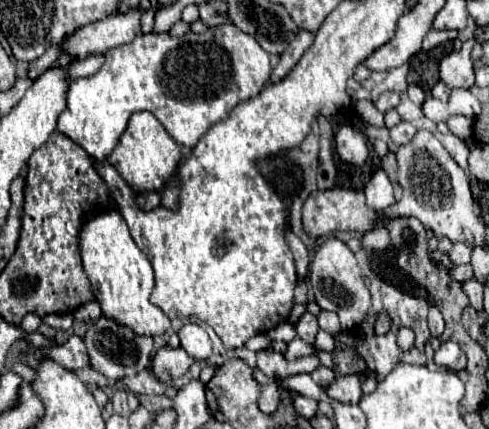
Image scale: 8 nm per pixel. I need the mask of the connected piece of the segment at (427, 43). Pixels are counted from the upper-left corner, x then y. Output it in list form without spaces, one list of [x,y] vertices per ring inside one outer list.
[[[430,28],[428,34],[424,36],[424,42],[422,42],[422,50],[428,52],[432,50],[434,46],[446,42],[446,40],[454,40],[458,36],[458,30],[436,30],[436,28]]]

